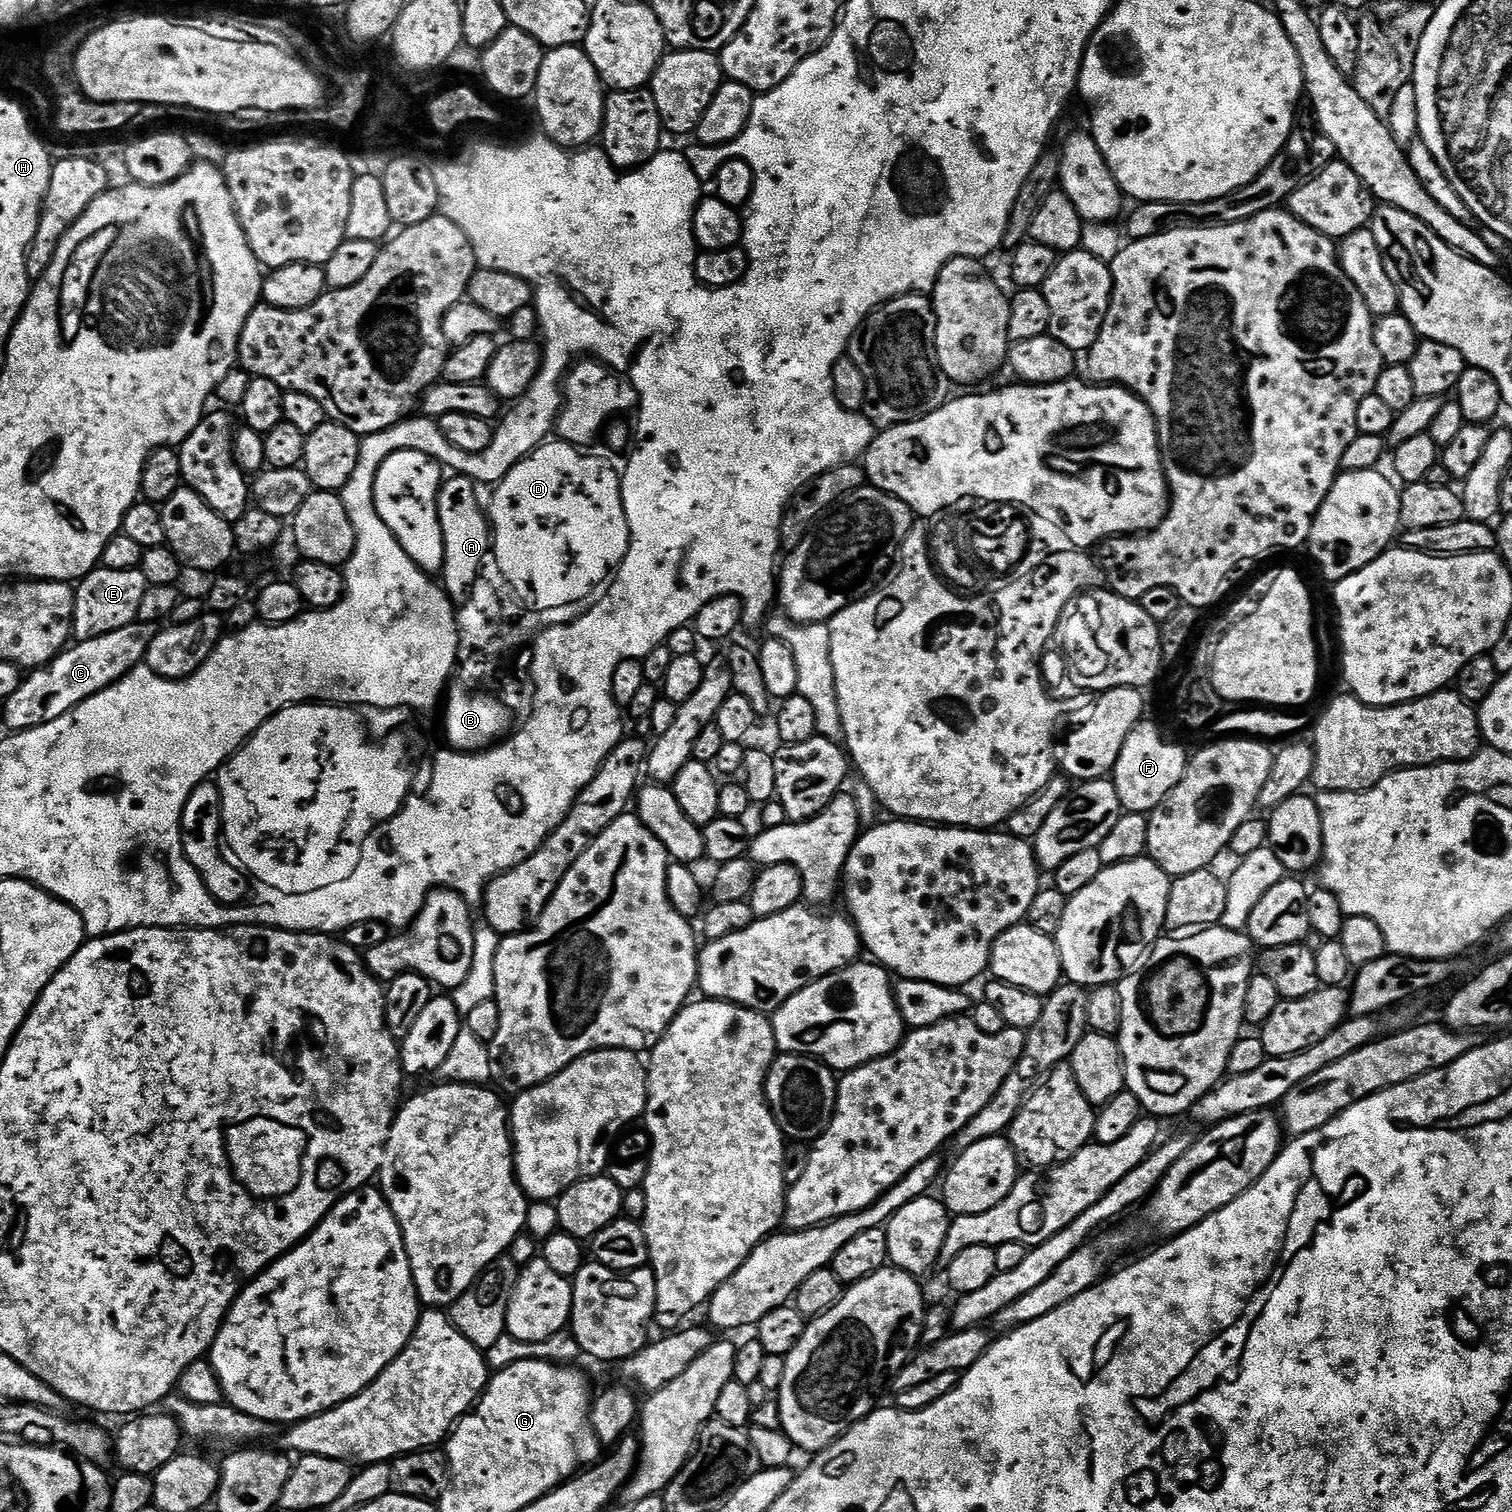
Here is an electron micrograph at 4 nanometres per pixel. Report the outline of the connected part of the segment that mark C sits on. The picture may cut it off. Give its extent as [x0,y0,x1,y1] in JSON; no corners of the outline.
[2,622,157,734]

